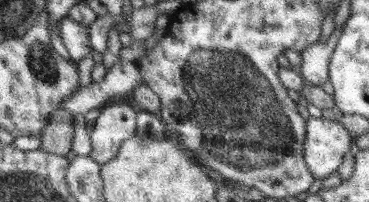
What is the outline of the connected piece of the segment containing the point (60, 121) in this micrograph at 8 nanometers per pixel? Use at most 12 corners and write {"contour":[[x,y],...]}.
{"contour":[[57,109],[40,130],[45,152],[65,156],[74,116]]}

